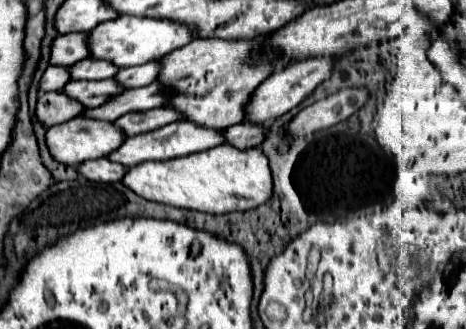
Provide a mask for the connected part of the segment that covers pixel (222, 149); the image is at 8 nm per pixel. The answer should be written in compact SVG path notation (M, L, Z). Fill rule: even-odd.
M225 143L185 157L139 163L137 167L129 167L125 171L121 183L143 199L203 213L231 213L255 209L271 197L273 189L269 161L261 149L255 147L249 151L237 151L237 147L229 147Z

